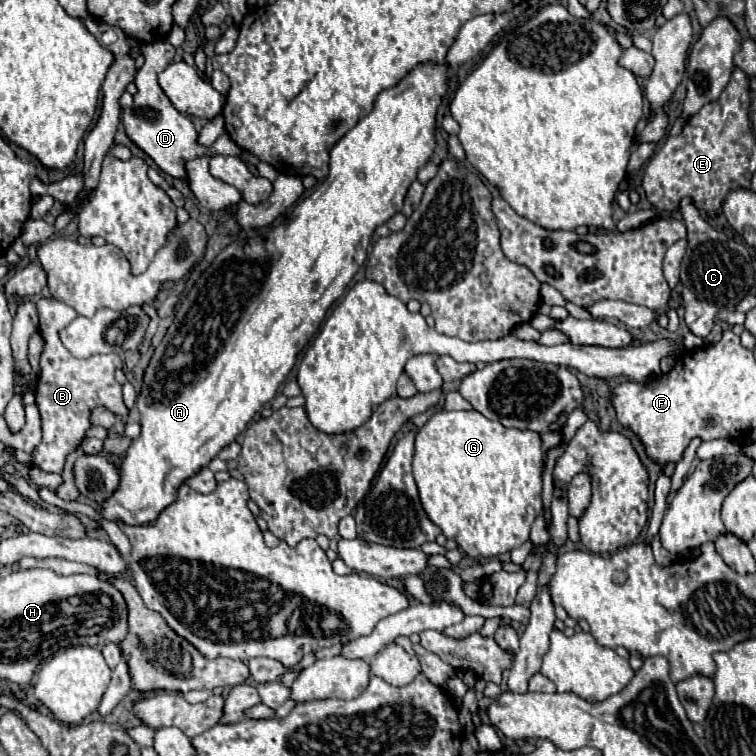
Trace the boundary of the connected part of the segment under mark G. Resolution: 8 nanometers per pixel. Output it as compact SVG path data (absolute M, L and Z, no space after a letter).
M440 410L416 432L414 480L418 484L424 512L442 530L442 534L446 538L454 538L458 548L470 558L486 558L510 552L528 540L530 526L542 512L542 460L542 442L536 432L506 428L476 410Z

